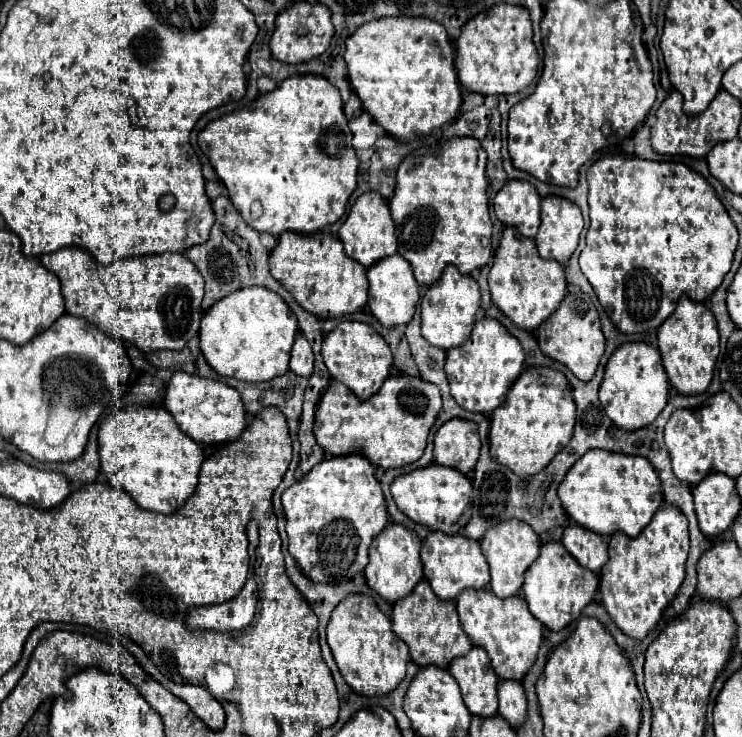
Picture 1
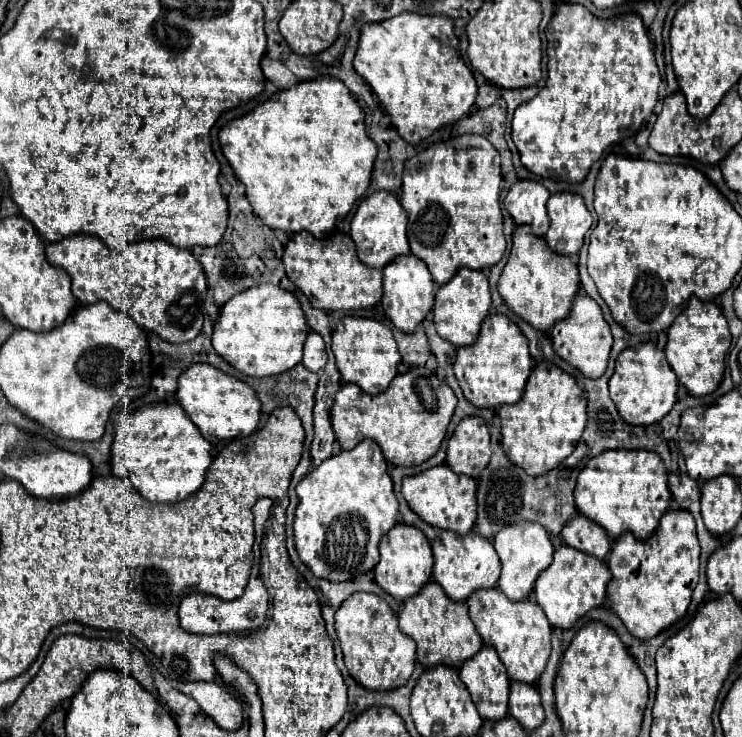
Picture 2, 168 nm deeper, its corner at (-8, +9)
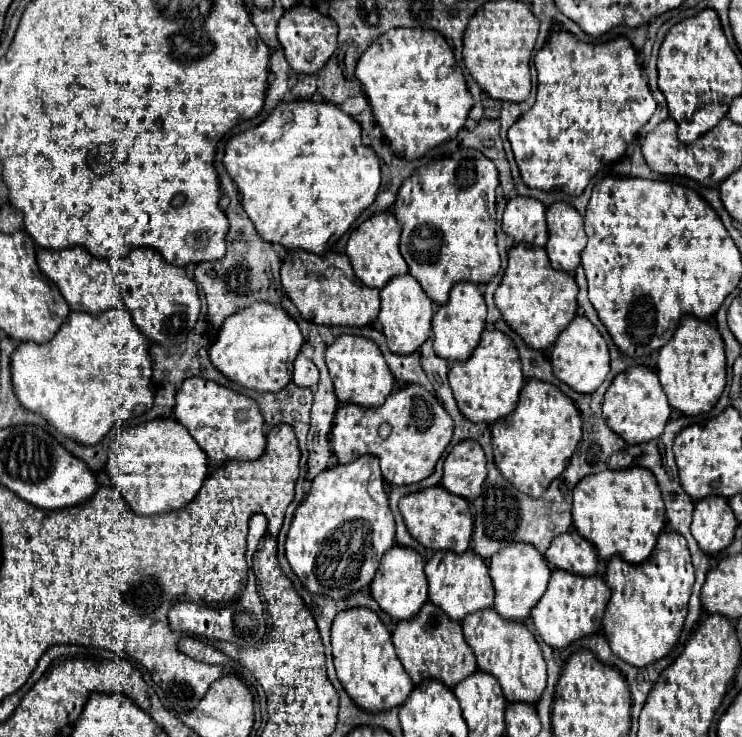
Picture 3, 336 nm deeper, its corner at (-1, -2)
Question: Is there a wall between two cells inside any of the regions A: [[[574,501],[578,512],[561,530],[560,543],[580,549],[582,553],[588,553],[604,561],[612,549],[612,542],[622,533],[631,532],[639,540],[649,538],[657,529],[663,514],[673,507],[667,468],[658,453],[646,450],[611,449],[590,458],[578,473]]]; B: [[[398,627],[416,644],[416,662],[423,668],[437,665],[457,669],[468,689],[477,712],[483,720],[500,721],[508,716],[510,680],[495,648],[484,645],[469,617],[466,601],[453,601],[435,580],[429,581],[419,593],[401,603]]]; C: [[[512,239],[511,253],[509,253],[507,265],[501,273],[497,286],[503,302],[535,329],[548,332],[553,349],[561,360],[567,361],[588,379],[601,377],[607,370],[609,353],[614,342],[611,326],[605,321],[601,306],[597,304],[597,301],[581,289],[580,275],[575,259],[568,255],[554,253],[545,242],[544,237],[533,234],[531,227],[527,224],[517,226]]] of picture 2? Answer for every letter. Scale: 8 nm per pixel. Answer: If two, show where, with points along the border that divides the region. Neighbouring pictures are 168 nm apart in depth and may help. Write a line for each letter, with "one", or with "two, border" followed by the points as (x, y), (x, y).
A: two, border (577, 513), (584, 514), (594, 520), (613, 540)
B: two, border (484, 645), (470, 657), (458, 669)
C: two, border (580, 288), (573, 296), (567, 314), (560, 318), (549, 331)

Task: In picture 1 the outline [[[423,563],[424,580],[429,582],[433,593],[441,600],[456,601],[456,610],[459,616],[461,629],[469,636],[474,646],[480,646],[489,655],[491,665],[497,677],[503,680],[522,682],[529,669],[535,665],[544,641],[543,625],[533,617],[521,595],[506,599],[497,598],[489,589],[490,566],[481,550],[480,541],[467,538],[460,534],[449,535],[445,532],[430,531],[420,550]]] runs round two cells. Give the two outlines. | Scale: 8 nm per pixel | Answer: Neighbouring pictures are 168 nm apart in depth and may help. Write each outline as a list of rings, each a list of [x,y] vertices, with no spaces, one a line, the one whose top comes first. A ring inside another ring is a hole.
[[[430,531],[420,550],[423,563],[424,580],[429,582],[433,593],[441,600],[456,601],[467,589],[489,588],[490,566],[481,550],[480,541],[460,534],[449,535],[445,532]]]
[[[489,588],[467,589],[456,598],[456,610],[461,629],[474,646],[480,646],[489,655],[497,677],[522,682],[535,665],[544,641],[543,625],[533,617],[521,595],[506,599],[497,598]]]

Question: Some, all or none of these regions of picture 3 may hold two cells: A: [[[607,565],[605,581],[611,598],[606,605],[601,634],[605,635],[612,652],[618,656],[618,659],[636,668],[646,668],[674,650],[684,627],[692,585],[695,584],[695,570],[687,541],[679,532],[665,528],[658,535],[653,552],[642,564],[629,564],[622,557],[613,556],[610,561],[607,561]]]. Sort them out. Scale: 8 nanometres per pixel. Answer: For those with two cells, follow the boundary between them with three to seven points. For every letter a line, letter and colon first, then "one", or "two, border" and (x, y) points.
A: one

